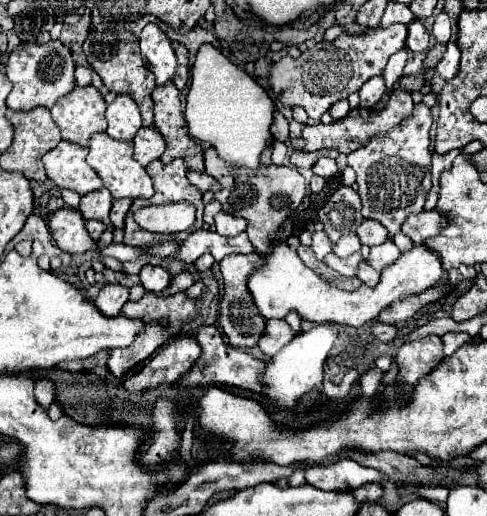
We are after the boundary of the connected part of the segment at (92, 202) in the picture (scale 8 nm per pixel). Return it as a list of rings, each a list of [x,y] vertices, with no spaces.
[[[99,188],[99,190],[91,192],[91,194],[81,196],[79,210],[81,210],[85,220],[91,220],[91,218],[101,220],[101,222],[105,222],[106,226],[114,228],[109,219],[111,210],[111,194],[109,194],[109,190]]]

